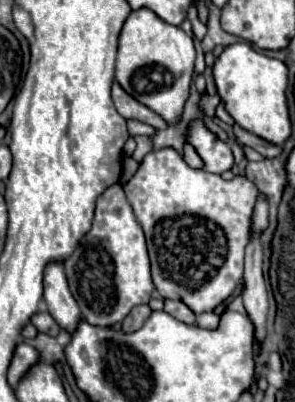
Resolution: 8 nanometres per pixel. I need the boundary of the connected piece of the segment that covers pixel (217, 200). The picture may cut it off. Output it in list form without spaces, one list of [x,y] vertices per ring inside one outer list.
[[[173,147],[145,155],[137,173],[123,185],[145,231],[155,289],[165,299],[179,299],[191,311],[213,311],[243,279],[243,253],[251,241],[253,211],[259,197],[247,177],[225,181],[221,175],[193,169]]]

